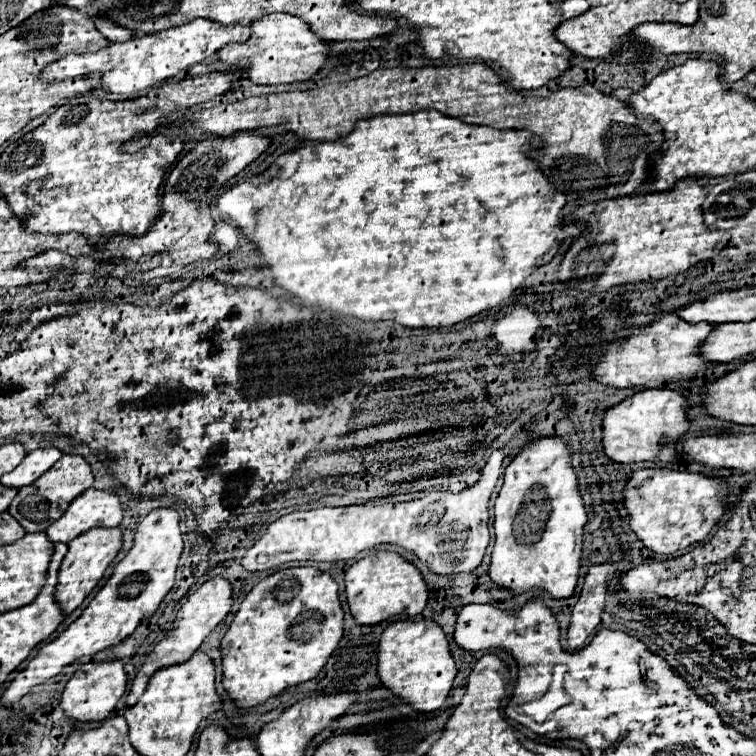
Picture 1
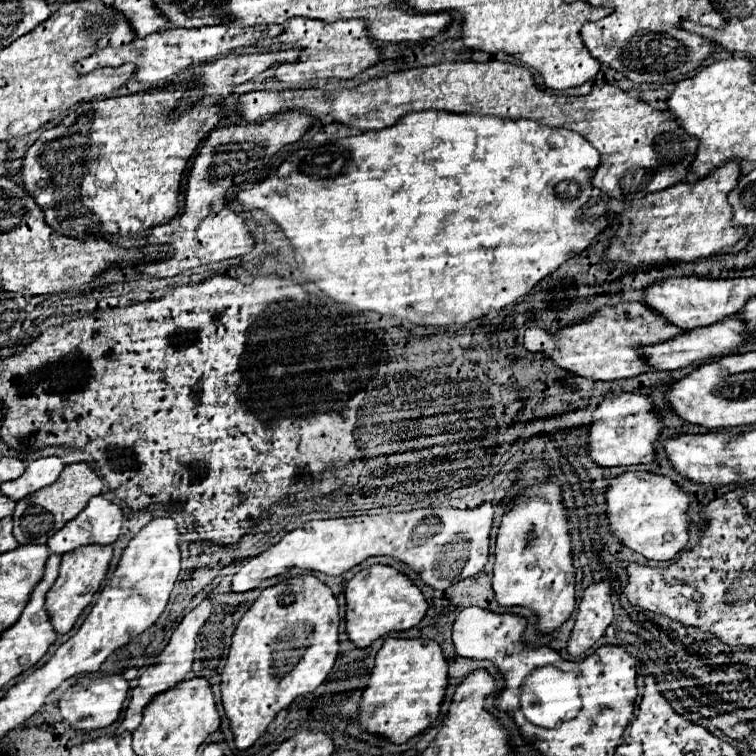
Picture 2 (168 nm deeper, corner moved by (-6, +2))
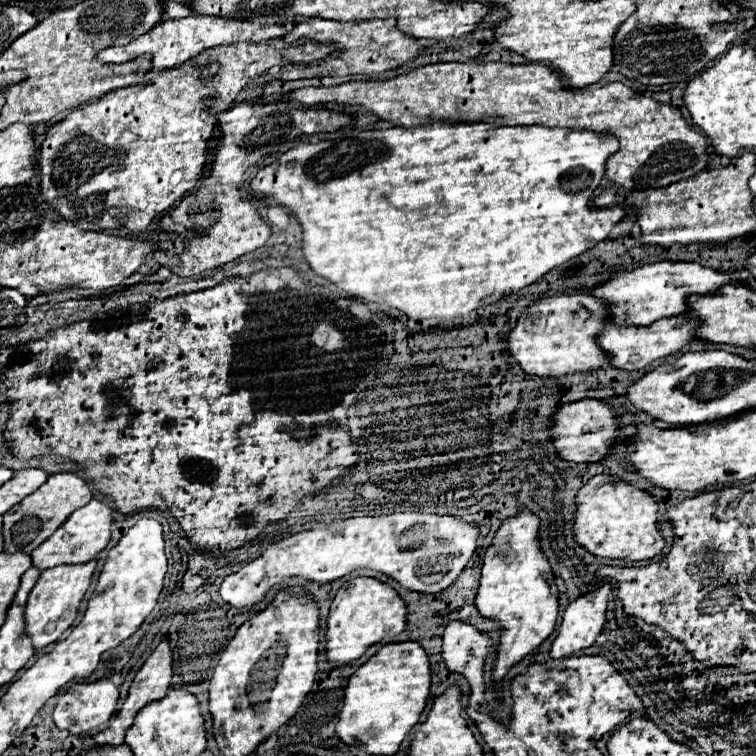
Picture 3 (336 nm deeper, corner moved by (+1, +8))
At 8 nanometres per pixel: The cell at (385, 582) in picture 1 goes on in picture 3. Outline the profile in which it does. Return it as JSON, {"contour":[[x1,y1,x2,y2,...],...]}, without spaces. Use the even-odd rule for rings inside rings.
{"contour":[[354,577,346,581,330,607,328,631,326,631,326,653,334,667,350,663,364,655,374,643,390,643,398,633,404,631,408,605,388,583,374,577]]}

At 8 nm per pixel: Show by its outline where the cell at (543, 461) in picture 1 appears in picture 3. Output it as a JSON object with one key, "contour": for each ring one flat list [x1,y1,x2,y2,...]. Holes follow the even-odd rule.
{"contour":[[522,509,520,513,506,517,496,531,492,545,486,549,484,555,484,565,482,565,482,577,480,577,480,587,476,595,476,607,480,615,498,619,500,627,504,629,500,637,500,647,498,647,498,657,494,661,494,681,502,681,506,671,524,659,532,649,536,649,552,631,558,619,558,587,556,587,556,577,552,573,552,565,548,557,542,551,540,545,540,519,536,513,530,509]]}

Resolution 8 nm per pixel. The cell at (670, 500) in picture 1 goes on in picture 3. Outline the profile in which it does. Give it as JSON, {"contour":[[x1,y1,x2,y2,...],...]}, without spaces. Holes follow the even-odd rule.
{"contour":[[606,473,594,475,578,491,576,505,574,539,598,557,642,561,656,557,666,545,658,529,658,499,624,479,606,479]]}

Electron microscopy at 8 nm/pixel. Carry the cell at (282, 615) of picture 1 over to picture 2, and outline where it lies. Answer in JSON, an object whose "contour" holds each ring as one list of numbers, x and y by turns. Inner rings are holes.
{"contour":[[313,575,291,577,261,591,261,597,243,615,233,633,231,651,221,673,221,701,239,751,249,749,281,709,287,709,301,695,313,693,325,681,337,659,337,627,337,599],[275,651,283,651,283,661,291,651,293,665,281,677,273,675]]}

